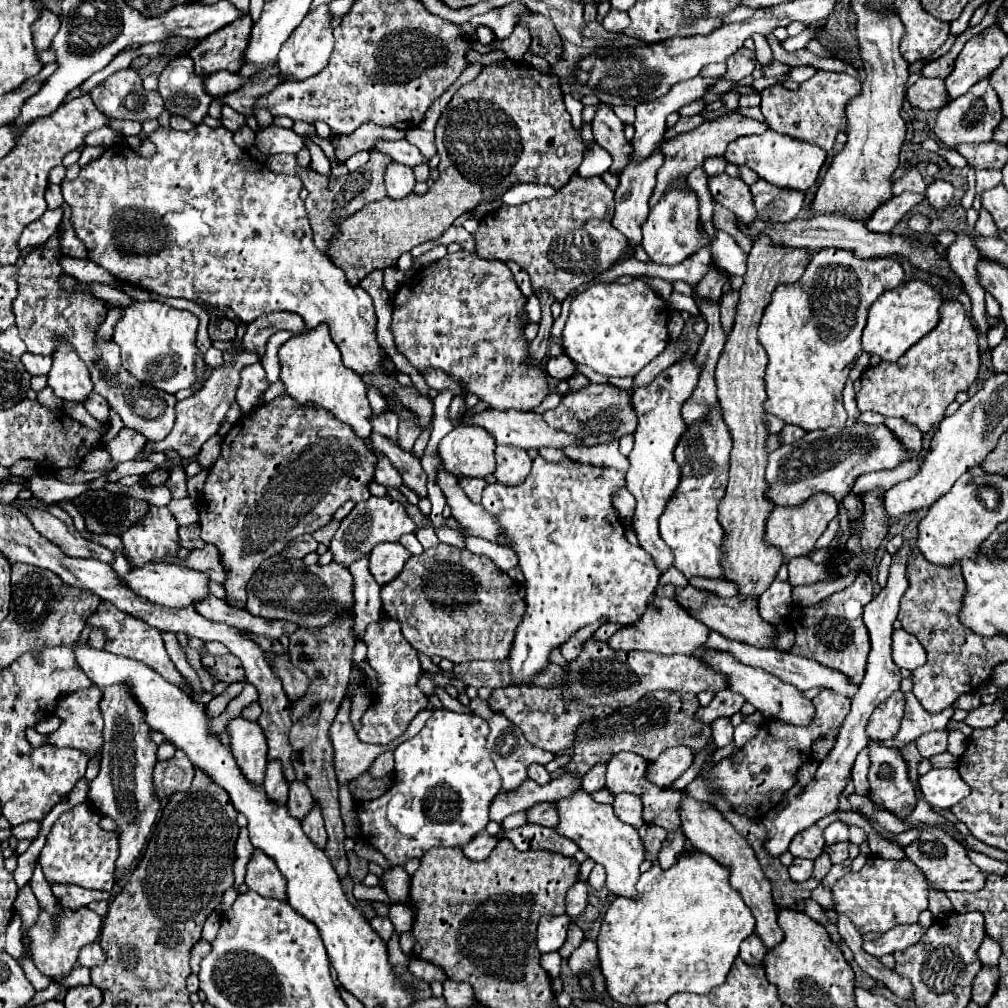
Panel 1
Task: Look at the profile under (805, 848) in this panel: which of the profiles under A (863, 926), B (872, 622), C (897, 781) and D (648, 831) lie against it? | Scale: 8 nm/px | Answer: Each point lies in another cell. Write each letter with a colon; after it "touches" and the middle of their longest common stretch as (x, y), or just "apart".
A: apart
B: touches (798, 833)
C: apart
D: apart

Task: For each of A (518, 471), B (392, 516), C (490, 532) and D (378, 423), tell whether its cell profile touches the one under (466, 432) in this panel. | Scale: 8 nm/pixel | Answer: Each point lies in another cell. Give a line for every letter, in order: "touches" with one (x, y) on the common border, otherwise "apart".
A: touches (495, 459)
B: apart
C: touches (449, 472)
D: apart

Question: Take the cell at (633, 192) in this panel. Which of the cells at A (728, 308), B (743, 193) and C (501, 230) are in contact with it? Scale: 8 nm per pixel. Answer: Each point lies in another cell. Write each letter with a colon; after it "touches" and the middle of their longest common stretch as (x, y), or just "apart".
A: apart
B: apart
C: touches (617, 228)

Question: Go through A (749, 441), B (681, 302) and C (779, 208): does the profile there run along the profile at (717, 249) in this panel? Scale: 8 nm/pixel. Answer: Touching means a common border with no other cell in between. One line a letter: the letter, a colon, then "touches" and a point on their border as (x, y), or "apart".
A: touches (746, 265)
B: apart
C: apart

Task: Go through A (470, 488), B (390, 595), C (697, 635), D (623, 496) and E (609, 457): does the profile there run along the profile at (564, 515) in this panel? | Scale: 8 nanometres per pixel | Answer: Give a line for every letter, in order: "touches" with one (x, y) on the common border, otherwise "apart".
A: touches (482, 493)
B: touches (517, 626)
C: touches (638, 619)
D: touches (615, 508)
E: touches (595, 464)

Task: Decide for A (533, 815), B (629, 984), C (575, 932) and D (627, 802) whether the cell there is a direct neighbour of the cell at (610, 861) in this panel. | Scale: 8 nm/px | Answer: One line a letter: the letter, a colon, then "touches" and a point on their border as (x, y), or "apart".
A: touches (557, 814)
B: touches (635, 890)
C: apart
D: touches (620, 819)

